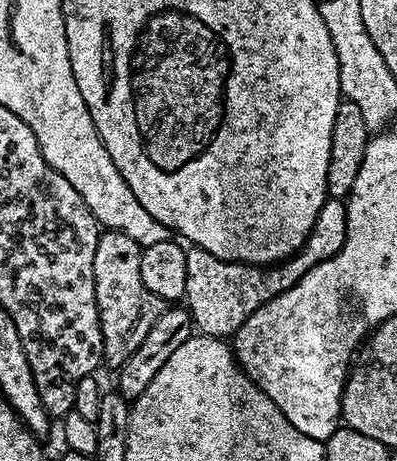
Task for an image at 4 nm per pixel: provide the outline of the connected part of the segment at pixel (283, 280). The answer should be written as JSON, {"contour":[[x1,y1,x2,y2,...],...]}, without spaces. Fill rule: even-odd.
{"contour":[[325,198,303,248,292,257,271,266,251,266,245,262,222,260,218,256,210,256,210,252,202,248,192,246,186,253,186,292,183,301,186,309,192,313,193,327,210,338,231,339,238,328,242,328,242,324,246,324,246,320,250,320,258,308,262,308,262,304,294,288,294,284,298,284,298,280,302,280,310,268,322,264,322,260,330,260,330,256,340,251,346,240,347,215,345,199]]}

